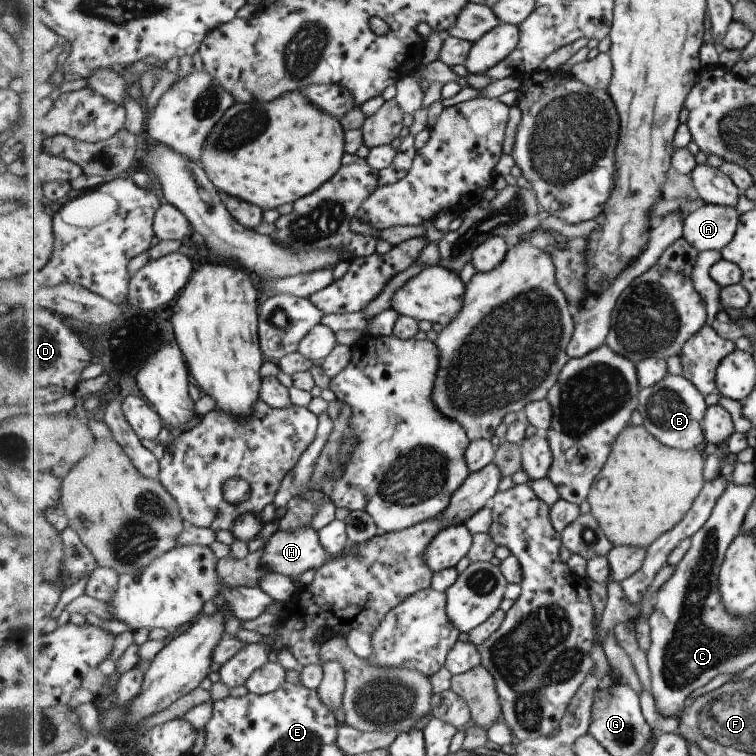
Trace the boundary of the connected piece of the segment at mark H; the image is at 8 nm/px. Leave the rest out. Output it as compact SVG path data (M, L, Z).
M303 525L295 530L279 530L268 539L262 564L271 573L301 576L309 568L317 570L336 556L325 550L318 531L309 525Z

